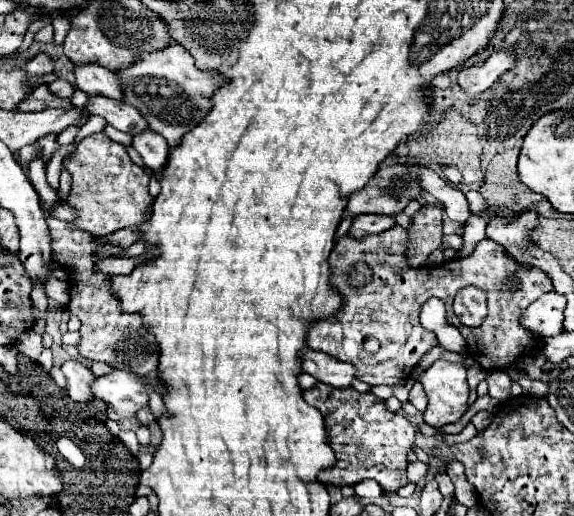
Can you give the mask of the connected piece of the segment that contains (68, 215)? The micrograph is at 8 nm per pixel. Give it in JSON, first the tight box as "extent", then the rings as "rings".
{"extent":[44,204,76,222],"rings":[[[57,204],[53,210],[49,210],[49,212],[44,211],[48,216],[53,216],[54,218],[57,218],[62,221],[69,221],[72,222],[76,215],[75,211],[72,207],[68,205],[62,205],[62,204]]]}

